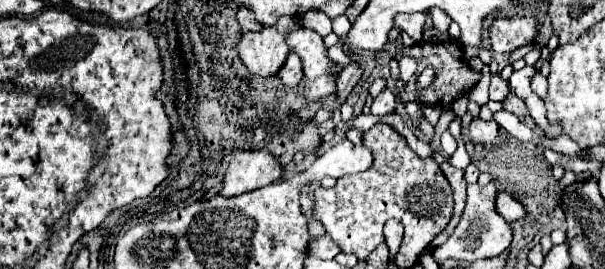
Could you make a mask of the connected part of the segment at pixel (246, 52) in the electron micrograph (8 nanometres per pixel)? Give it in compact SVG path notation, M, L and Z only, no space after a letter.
M282 17L278 23L264 27L258 33L244 33L238 45L238 53L248 71L262 77L276 75L290 53L286 35L298 27L302 27L298 19L294 25L294 17Z

